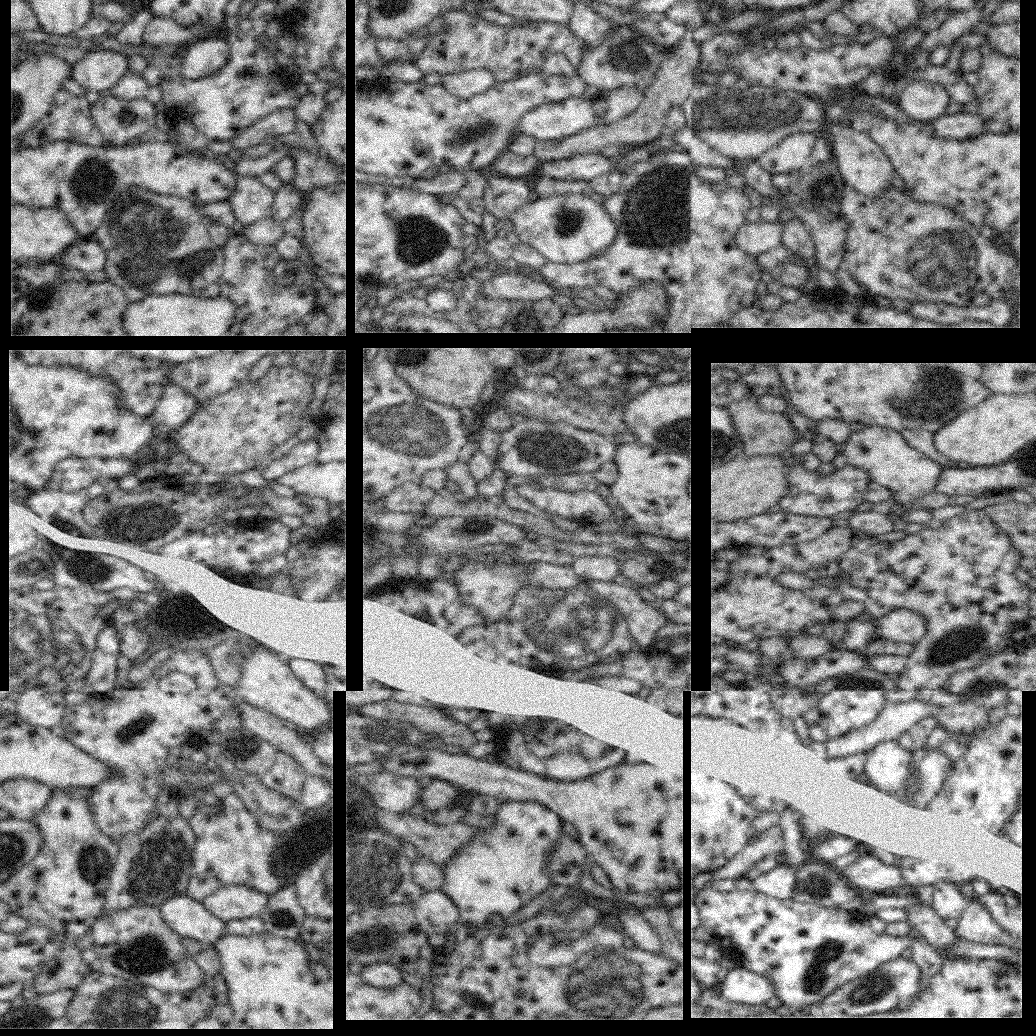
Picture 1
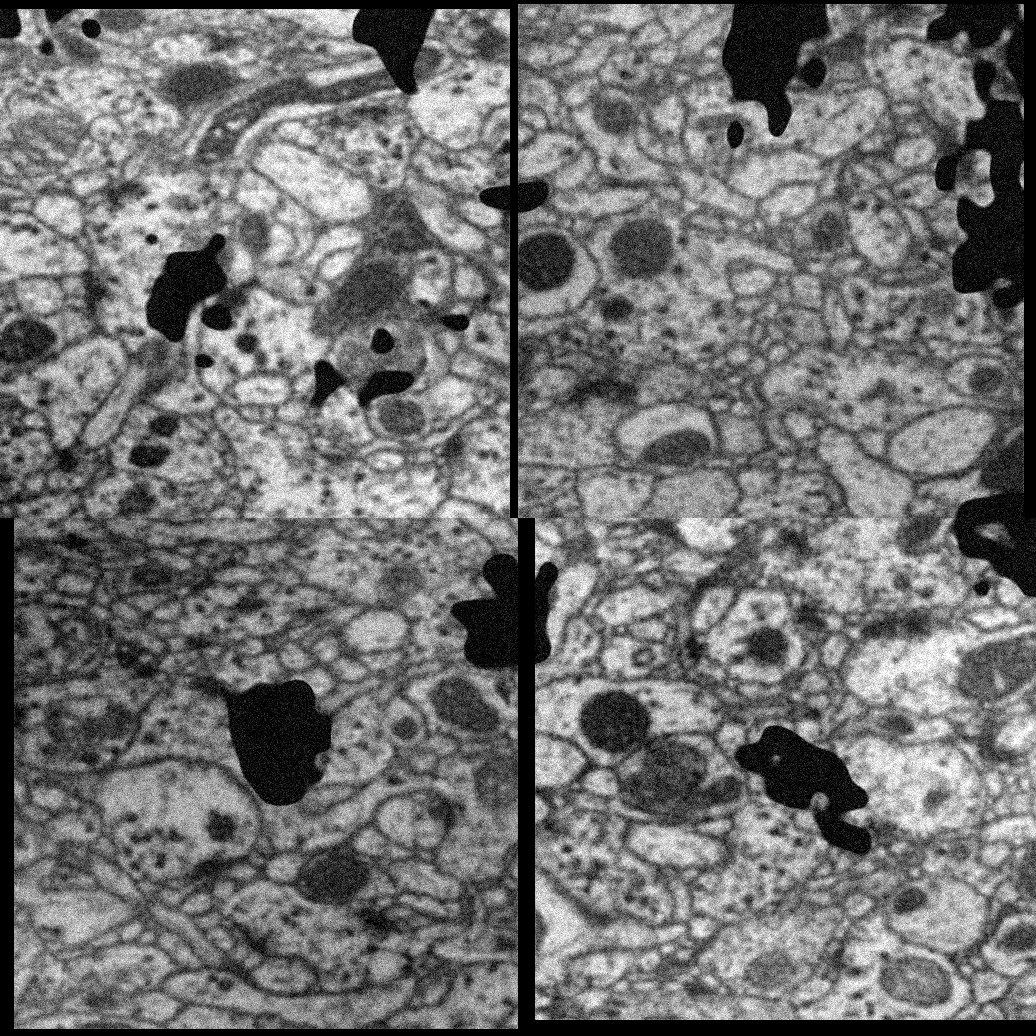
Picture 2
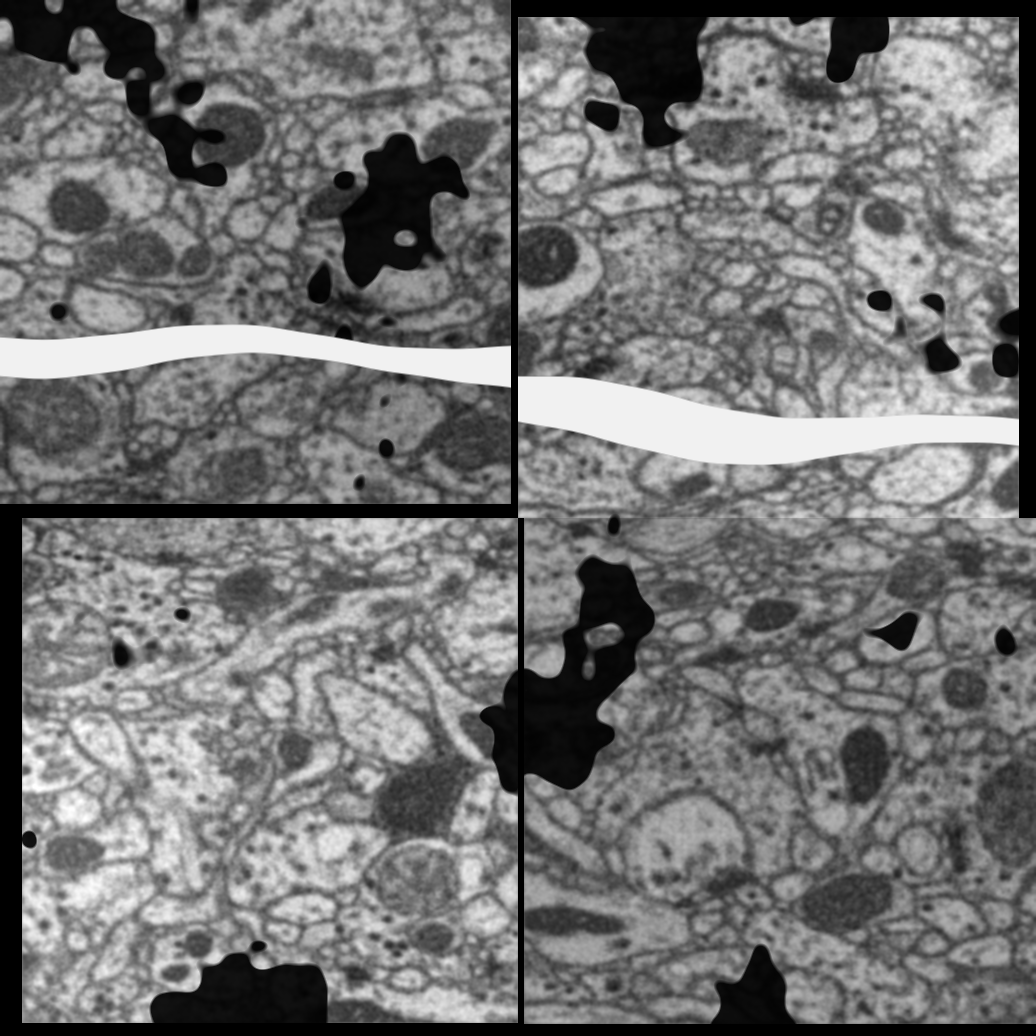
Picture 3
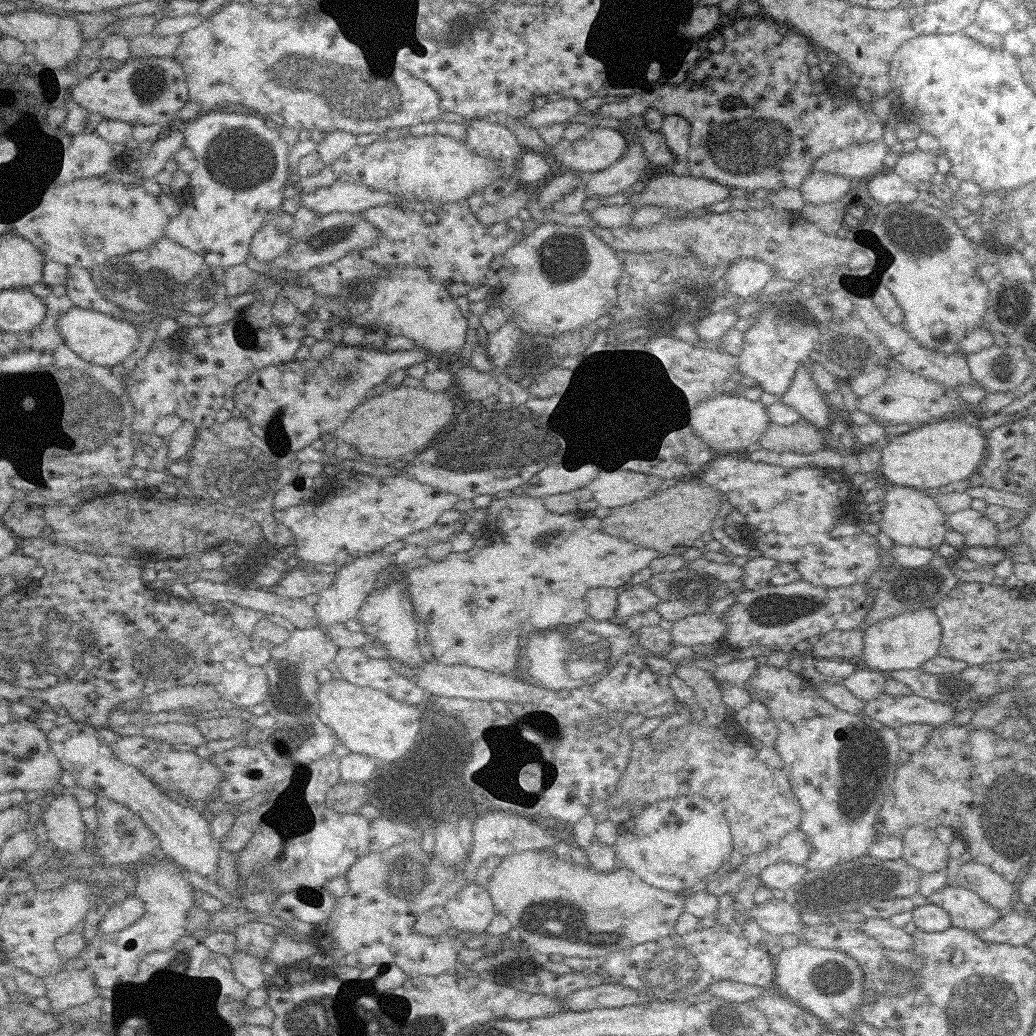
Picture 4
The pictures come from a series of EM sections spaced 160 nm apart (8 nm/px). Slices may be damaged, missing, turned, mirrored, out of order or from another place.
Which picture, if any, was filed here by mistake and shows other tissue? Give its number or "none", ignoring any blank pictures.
none

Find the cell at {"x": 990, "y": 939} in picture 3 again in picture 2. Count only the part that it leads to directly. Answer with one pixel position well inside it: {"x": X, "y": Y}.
{"x": 347, "y": 949}

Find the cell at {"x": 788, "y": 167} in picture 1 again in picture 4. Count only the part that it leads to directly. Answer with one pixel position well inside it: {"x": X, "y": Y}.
{"x": 819, "y": 188}

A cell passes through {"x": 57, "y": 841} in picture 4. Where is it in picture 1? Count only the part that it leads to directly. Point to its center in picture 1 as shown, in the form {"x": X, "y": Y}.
{"x": 22, "y": 798}

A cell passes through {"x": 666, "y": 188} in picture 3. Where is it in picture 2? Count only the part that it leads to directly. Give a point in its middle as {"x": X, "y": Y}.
{"x": 582, "y": 203}

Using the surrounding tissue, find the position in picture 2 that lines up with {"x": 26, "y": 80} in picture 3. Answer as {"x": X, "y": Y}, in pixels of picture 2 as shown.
{"x": 568, "y": 599}

